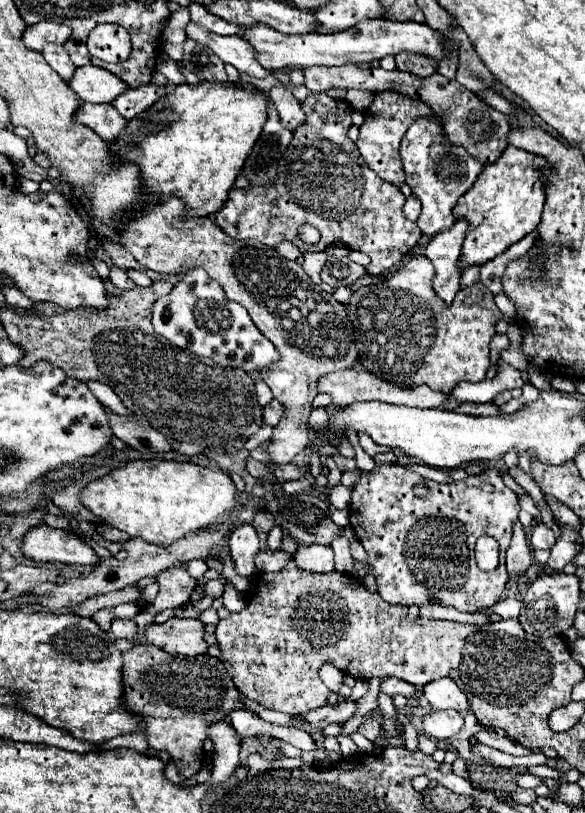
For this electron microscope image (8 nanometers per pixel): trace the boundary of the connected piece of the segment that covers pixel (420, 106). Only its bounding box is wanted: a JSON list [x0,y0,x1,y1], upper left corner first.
[356,90,446,188]

